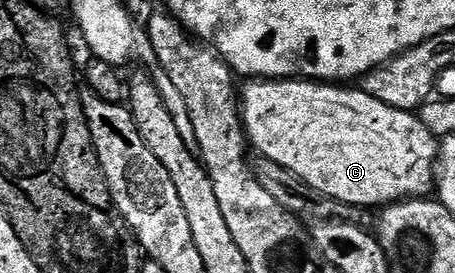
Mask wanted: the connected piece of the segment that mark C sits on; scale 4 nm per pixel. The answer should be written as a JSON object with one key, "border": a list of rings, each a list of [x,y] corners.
{"border":[[[253,79],[244,82],[241,87],[241,114],[243,129],[247,133],[248,144],[259,150],[258,154],[269,161],[277,161],[277,165],[285,165],[297,177],[305,181],[305,185],[313,185],[317,193],[325,197],[333,197],[337,201],[347,203],[351,207],[382,209],[393,203],[401,203],[405,199],[421,199],[430,196],[433,191],[433,160],[437,155],[437,136],[429,133],[416,114],[401,109],[393,109],[385,105],[385,101],[377,101],[369,97],[361,89],[350,91],[347,85],[332,85],[322,81],[304,81],[302,79]]]}

